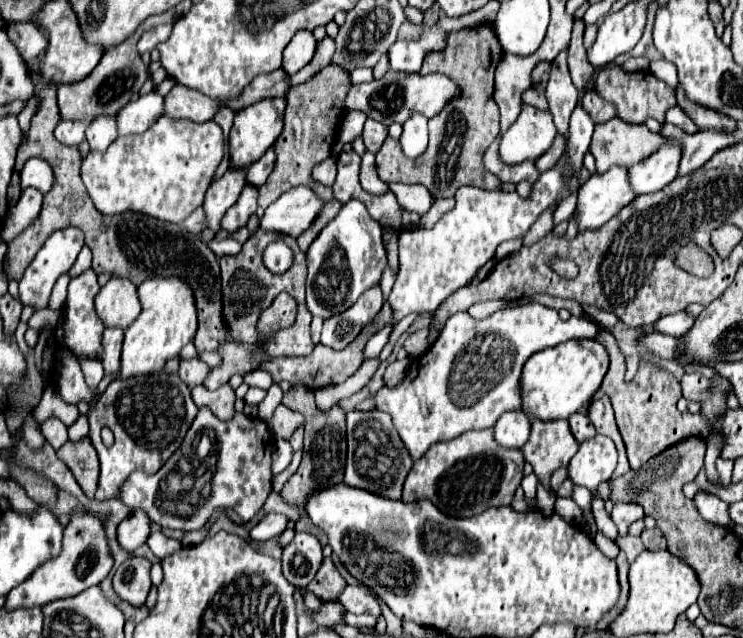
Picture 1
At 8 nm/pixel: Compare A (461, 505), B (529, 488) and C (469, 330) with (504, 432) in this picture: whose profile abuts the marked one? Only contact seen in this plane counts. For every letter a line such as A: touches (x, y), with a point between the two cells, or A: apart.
A: touches (500, 444)
B: apart
C: touches (506, 411)

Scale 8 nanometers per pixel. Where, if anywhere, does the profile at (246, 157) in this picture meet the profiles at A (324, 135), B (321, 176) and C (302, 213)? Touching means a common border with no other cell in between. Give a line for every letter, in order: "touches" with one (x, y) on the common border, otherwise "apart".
A: touches (283, 121)
B: apart
C: apart

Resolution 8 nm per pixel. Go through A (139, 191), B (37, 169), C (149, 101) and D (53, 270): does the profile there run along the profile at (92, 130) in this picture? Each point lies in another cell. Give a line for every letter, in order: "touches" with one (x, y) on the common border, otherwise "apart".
A: touches (106, 148)
B: apart
C: touches (116, 125)
D: apart

